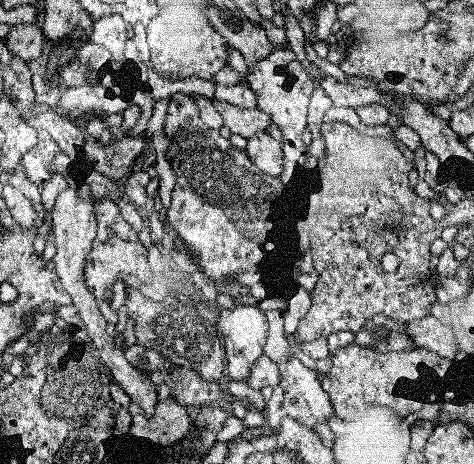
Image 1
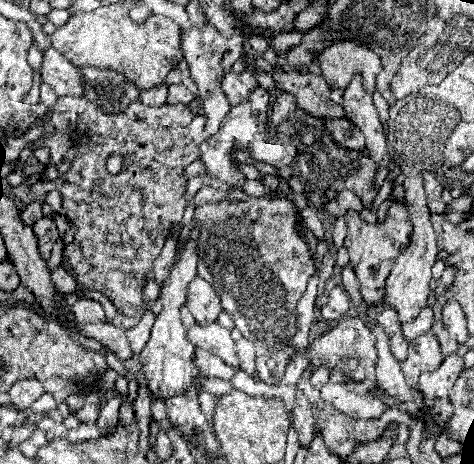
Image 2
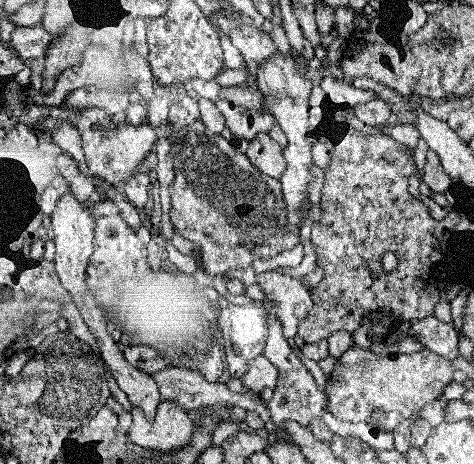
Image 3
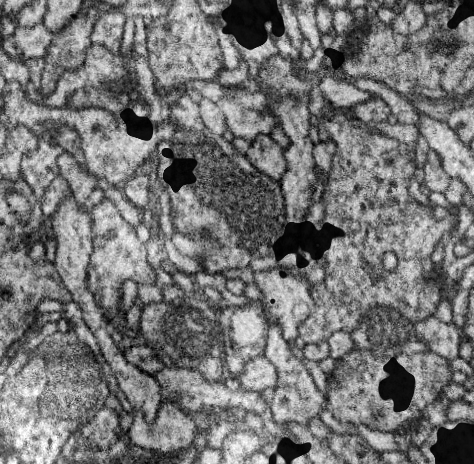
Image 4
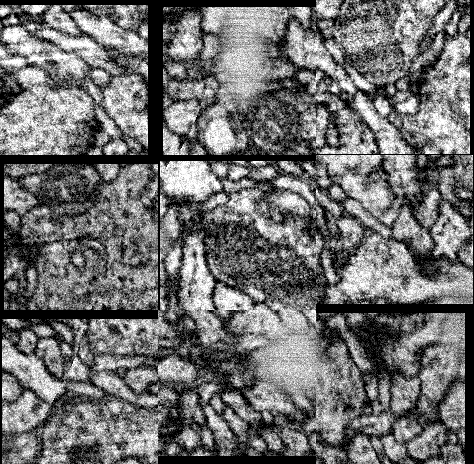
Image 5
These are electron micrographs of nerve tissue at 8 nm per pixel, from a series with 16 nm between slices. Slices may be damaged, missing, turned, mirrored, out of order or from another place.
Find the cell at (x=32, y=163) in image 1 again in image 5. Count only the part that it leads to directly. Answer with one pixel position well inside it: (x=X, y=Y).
(x=451, y=231)

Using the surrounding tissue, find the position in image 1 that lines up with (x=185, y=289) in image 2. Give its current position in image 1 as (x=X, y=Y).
(x=286, y=161)

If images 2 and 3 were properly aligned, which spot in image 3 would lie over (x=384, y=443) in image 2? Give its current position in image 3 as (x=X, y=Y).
(x=53, y=69)

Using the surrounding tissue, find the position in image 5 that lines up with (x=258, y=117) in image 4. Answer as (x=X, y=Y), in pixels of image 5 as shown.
(x=249, y=327)

